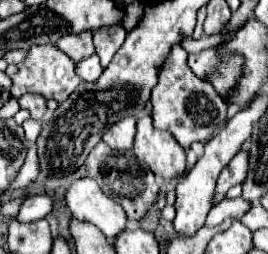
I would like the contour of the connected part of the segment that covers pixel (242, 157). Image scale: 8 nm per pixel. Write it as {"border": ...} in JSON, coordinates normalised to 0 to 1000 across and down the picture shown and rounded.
{"border":[[[899,587],[862,642],[847,650],[847,665],[832,665],[832,681],[817,689],[817,760],[802,768],[802,799],[825,791],[840,776],[840,760],[869,736],[869,728],[899,728],[922,697],[922,657],[929,657],[929,602],[914,587]]]}

